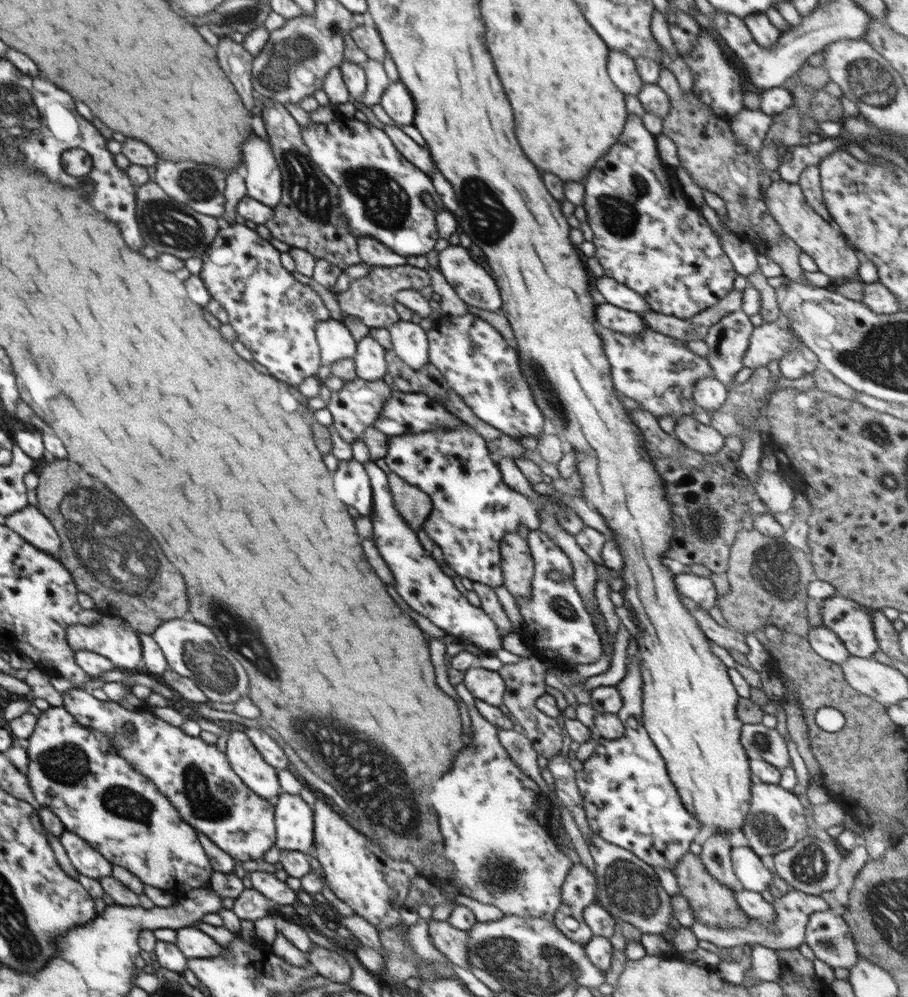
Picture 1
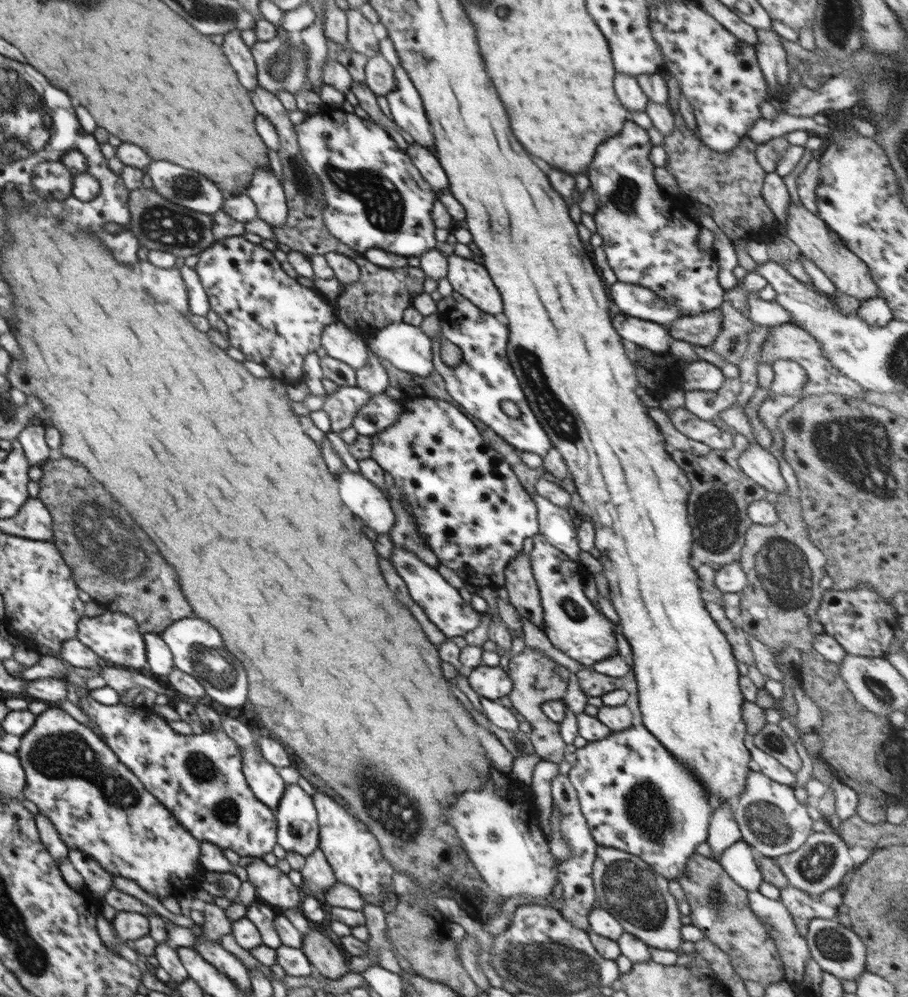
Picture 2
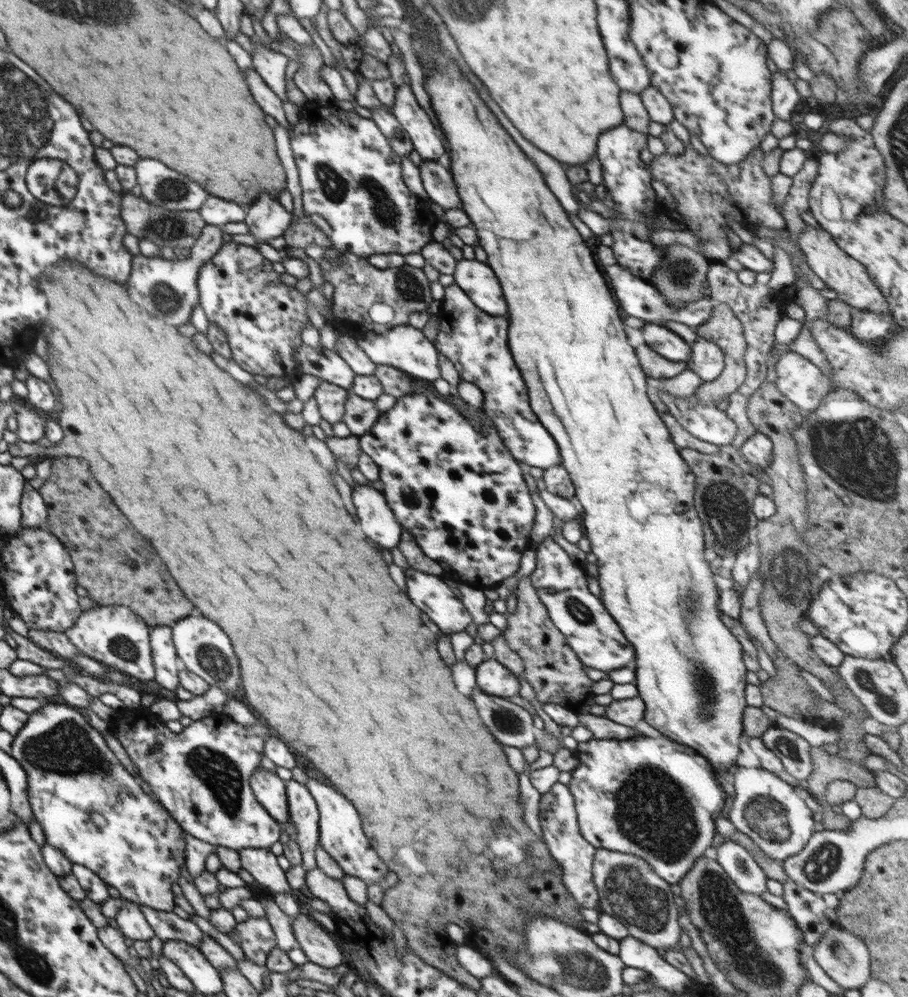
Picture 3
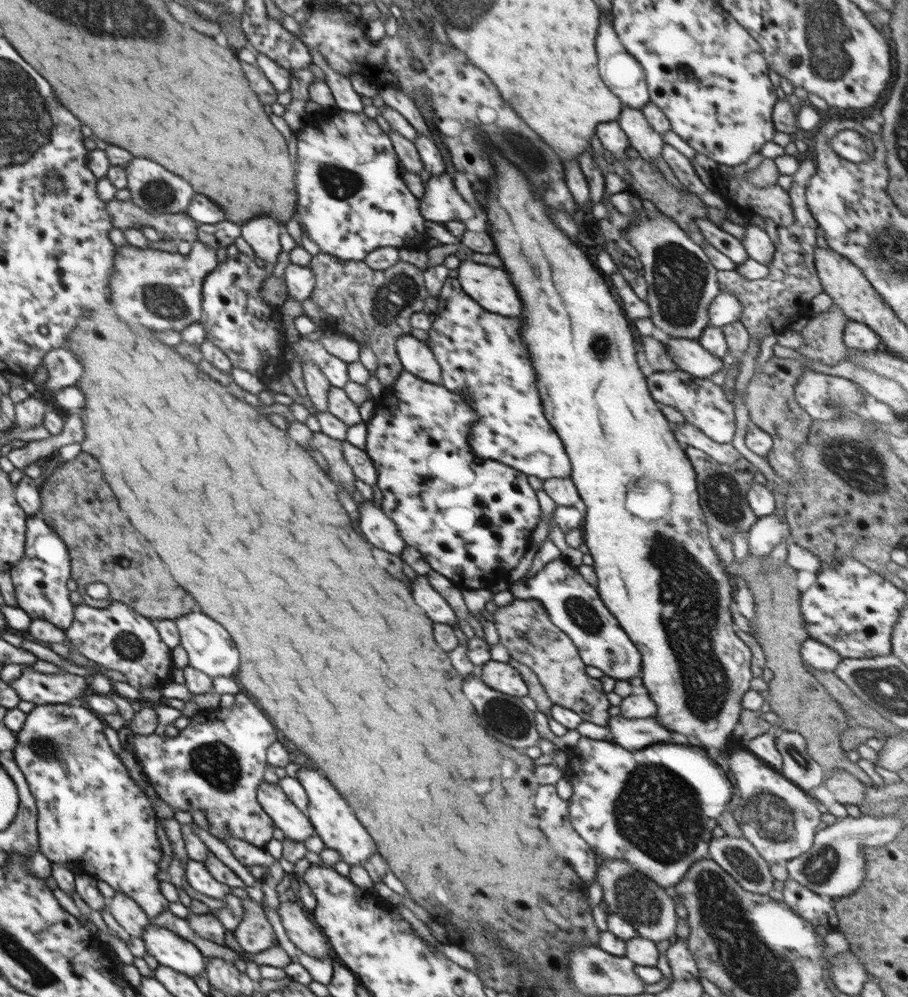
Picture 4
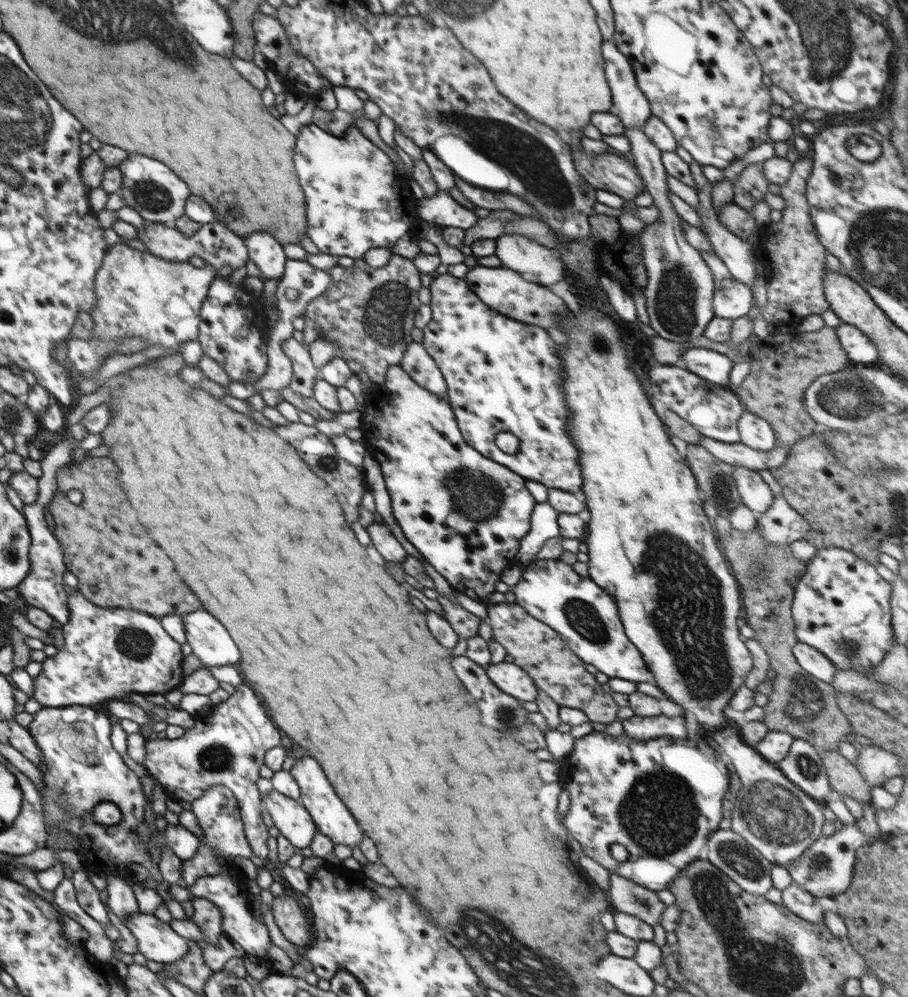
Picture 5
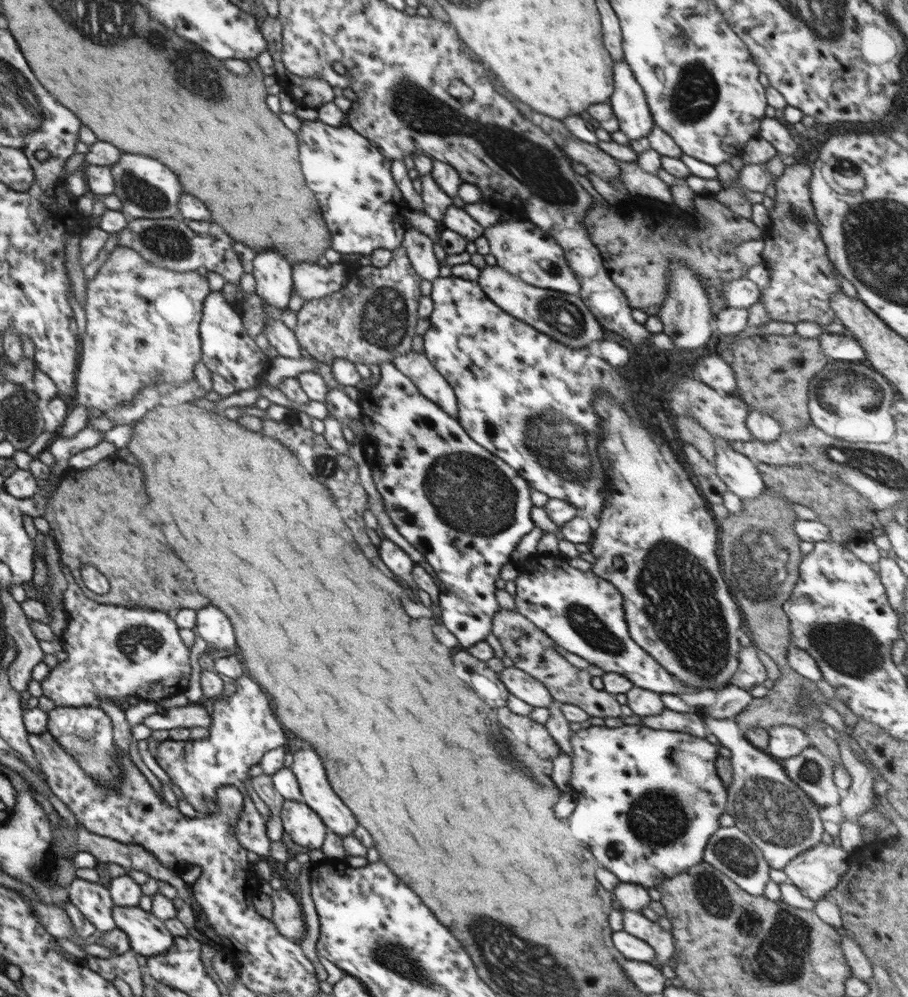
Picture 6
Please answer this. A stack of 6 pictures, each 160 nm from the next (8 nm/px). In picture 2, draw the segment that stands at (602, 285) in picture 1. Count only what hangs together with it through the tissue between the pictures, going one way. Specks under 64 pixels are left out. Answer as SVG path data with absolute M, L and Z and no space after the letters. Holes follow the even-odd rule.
M616 281L609 287L608 296L623 314L641 318L641 320L656 322L667 327L682 317L678 306L664 302L644 286Z

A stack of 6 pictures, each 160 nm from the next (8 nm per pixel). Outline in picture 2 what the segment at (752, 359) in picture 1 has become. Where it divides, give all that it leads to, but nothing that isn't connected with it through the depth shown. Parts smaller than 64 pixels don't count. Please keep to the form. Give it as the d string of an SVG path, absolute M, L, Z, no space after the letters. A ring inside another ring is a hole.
M787 323L770 328L770 333L766 337L766 343L762 345L762 352L757 358L757 364L760 363L774 363L778 359L786 359L794 362L797 367L806 369L808 375L808 388L804 390L804 398L808 397L808 394L838 394L849 398L863 399L867 392L876 390L868 390L864 388L862 384L858 384L850 377L844 376L840 370L834 365L831 365L829 358L820 350L820 344L800 326L796 324Z

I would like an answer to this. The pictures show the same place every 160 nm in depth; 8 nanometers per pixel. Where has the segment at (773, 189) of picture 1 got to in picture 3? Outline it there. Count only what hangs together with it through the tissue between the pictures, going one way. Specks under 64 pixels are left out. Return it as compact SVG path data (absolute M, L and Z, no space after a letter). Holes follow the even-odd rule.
M807 225L804 231L799 234L797 244L805 254L807 266L824 281L827 289L832 289L838 295L837 299L842 300L846 305L854 308L854 311L868 311L878 315L890 315L890 306L886 298L874 281L870 279L863 264L846 254L832 238L829 232L824 229L816 229Z

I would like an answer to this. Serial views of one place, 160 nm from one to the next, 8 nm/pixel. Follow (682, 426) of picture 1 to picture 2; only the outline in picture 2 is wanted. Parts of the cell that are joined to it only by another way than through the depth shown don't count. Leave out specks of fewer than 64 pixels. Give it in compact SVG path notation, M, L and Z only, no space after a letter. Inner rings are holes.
M686 408L670 409L669 418L681 433L707 444L715 451L733 447L734 436L729 431L716 427L710 421L701 420Z

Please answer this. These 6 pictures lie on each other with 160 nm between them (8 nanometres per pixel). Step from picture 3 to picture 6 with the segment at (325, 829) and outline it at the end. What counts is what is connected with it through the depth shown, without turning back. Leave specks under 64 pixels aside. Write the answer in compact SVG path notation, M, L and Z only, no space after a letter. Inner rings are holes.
M298 750L294 755L294 764L291 766L292 773L294 774L301 793L304 797L304 803L320 816L320 820L324 826L333 830L338 836L344 838L345 836L352 835L356 824L356 818L352 816L352 812L344 806L344 802L334 794L334 790L330 788L330 782L326 778L324 766L320 756L314 750Z

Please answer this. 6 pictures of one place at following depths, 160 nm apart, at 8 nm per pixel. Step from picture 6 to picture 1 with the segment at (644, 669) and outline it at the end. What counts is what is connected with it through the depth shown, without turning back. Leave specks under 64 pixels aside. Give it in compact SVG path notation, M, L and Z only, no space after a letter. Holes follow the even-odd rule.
M530 530L527 544L535 562L532 592L529 598L515 598L524 620L519 632L527 647L539 662L546 663L549 668L569 670L575 665L596 662L602 654L603 642L580 593L571 591L572 561L542 530ZM550 572L560 572L565 579L554 581L548 577Z

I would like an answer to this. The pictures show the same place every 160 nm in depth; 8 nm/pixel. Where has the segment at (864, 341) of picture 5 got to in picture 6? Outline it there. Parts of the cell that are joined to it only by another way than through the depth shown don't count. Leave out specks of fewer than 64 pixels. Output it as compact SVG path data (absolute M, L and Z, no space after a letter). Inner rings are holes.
M825 332L817 338L821 351L832 360L866 361L865 350L848 332L843 335Z

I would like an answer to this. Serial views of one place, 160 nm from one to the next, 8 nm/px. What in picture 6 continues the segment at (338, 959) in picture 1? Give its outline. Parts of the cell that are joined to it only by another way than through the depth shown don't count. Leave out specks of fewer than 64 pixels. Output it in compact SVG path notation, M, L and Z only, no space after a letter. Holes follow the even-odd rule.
M285 889L274 891L271 896L273 915L271 921L279 933L289 939L299 939L307 932L301 904Z

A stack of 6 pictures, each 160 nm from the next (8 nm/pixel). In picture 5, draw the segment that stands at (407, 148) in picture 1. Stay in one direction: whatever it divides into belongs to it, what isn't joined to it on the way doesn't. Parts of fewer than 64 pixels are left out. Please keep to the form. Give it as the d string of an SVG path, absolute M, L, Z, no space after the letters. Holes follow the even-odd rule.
M439 190L435 196L415 201L417 213L422 221L468 230L478 222L473 210L460 205L447 191Z

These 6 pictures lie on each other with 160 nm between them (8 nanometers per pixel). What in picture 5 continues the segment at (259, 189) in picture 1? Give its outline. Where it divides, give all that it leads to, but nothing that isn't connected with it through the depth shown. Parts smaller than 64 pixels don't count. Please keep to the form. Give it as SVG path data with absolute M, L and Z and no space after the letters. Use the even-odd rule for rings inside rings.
M256 232L246 236L249 259L260 269L261 279L282 279L287 262L283 245L270 234Z

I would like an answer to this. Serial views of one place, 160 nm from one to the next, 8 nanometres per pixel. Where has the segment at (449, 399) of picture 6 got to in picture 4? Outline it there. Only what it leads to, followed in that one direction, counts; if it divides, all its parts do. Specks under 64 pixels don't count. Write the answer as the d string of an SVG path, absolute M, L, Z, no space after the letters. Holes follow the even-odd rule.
M412 335L399 337L395 344L403 370L432 384L441 384L441 368L426 342Z

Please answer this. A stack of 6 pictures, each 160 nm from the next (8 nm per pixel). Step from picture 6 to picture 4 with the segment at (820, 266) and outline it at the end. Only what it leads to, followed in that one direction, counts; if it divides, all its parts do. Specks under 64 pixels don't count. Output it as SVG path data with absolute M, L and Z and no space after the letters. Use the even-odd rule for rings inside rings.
M803 161L798 170L791 176L792 184L787 192L793 208L793 223L778 231L779 244L776 244L771 268L772 274L765 278L748 280L740 276L736 270L717 270L719 292L728 292L738 298L742 304L742 315L738 318L746 328L749 336L761 341L766 334L772 334L772 318L776 312L782 312L782 306L790 306L792 302L802 300L802 304L810 302L823 293L822 284L814 266L816 250L816 230L819 227L812 216L806 202L806 189L811 176L816 172L813 161Z

